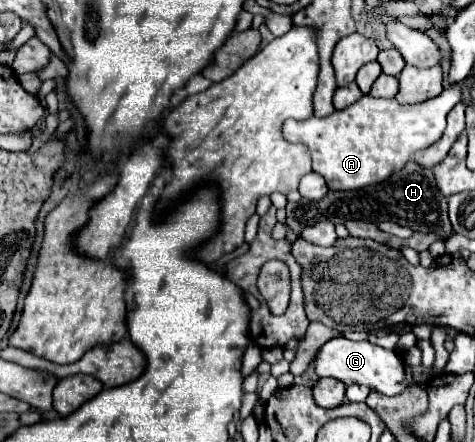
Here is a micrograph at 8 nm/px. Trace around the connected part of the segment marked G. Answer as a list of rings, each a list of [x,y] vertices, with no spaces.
[[[335,337],[321,347],[315,359],[315,371],[319,377],[335,377],[345,385],[365,385],[383,395],[399,395],[419,385],[413,381],[411,367],[395,351],[371,345],[369,341],[349,341],[345,337]]]

